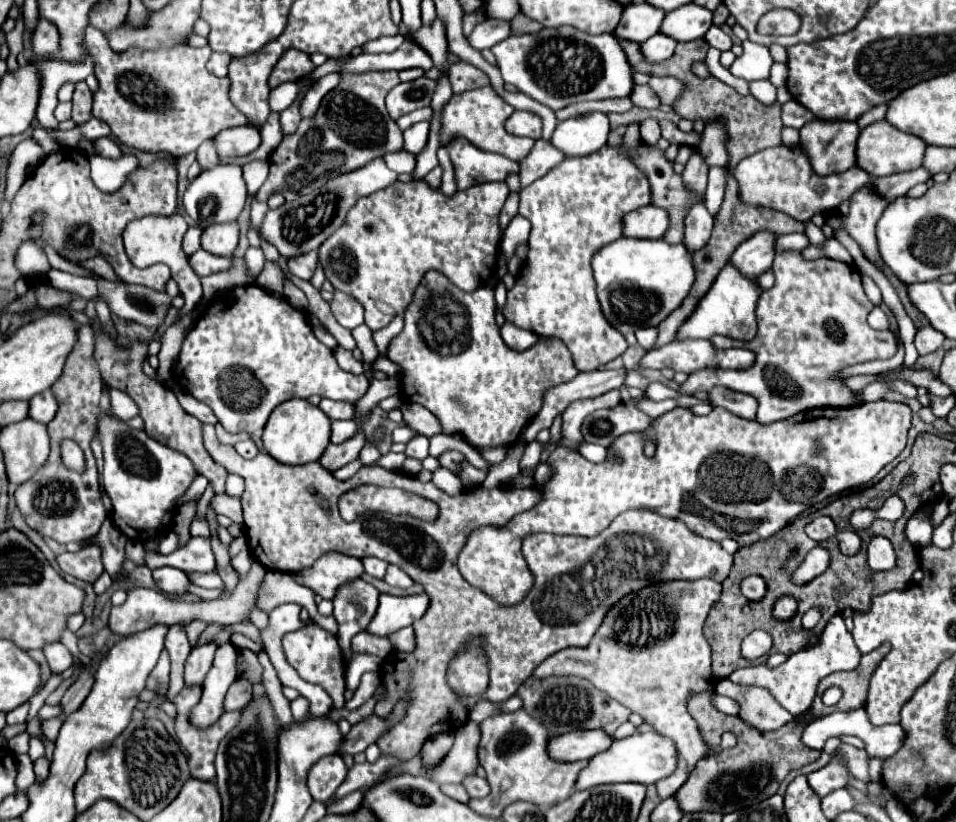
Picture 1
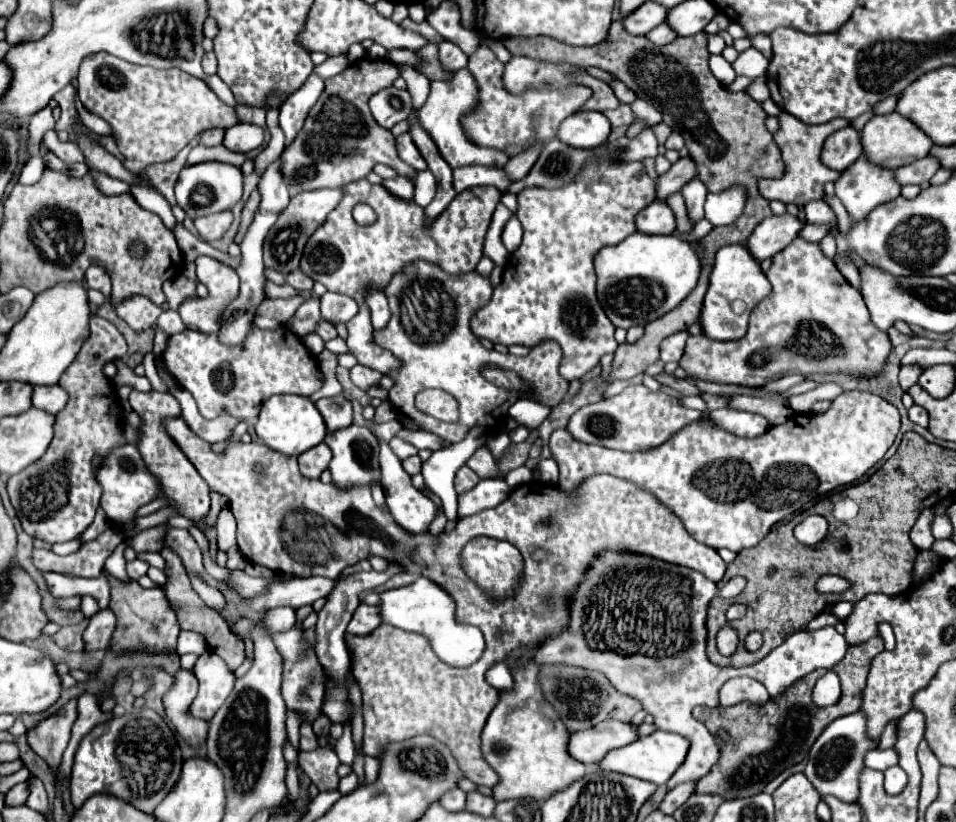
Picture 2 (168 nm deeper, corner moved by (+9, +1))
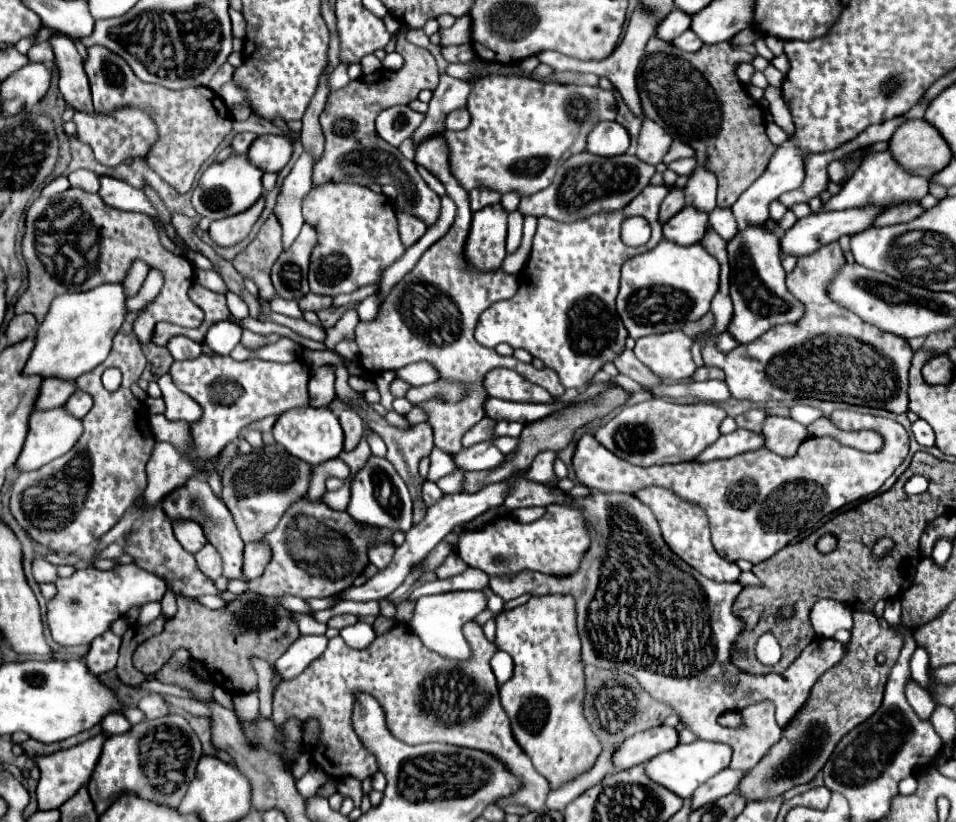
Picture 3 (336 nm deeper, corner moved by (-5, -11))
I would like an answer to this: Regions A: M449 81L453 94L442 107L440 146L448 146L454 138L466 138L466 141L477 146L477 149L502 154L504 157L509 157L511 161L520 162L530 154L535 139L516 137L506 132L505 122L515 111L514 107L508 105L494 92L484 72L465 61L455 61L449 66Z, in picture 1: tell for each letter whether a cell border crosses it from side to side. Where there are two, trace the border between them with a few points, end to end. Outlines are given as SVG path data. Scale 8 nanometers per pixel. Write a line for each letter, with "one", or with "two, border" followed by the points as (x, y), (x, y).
A: two, border (488, 85), (485, 84), (453, 94)

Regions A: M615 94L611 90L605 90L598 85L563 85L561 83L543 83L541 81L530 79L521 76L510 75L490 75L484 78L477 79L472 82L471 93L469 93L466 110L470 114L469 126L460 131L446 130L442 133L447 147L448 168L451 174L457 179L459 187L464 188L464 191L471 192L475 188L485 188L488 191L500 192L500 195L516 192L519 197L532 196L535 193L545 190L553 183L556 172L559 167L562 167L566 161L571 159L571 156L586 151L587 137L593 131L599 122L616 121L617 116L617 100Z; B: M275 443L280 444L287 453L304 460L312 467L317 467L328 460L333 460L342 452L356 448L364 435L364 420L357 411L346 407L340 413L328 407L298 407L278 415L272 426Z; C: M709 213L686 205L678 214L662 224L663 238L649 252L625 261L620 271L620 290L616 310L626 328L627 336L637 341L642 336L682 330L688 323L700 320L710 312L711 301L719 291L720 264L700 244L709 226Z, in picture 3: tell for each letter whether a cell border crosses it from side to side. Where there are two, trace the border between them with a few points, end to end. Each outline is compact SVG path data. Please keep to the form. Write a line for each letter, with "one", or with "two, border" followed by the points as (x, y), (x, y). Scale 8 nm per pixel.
A: one
B: two, border (338, 413), (337, 417), (343, 431), (344, 450)
C: two, border (663, 238), (670, 239), (681, 245), (699, 243)

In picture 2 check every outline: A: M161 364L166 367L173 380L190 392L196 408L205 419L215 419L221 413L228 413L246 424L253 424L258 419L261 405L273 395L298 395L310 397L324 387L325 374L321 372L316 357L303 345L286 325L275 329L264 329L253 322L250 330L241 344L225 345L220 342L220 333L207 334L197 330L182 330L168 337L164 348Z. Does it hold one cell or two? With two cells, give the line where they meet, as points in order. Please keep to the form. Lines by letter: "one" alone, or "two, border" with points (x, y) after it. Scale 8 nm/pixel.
A: one

